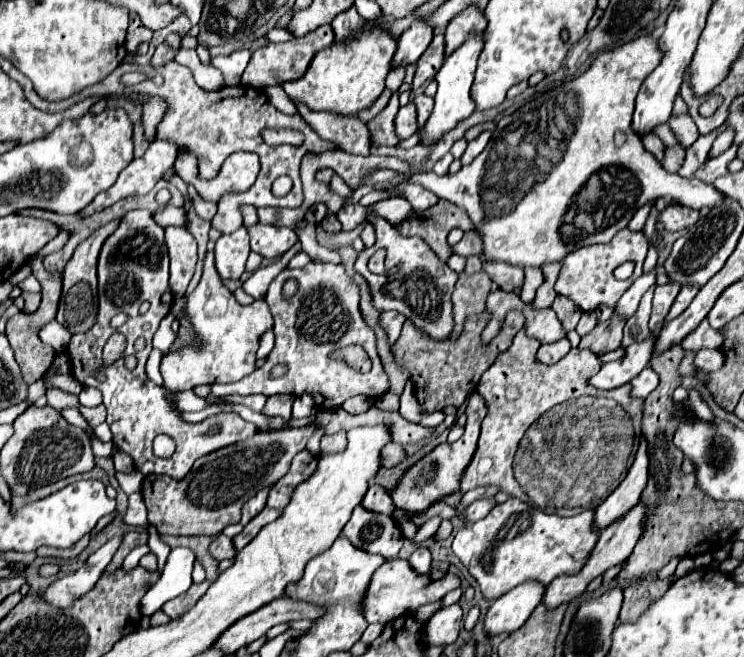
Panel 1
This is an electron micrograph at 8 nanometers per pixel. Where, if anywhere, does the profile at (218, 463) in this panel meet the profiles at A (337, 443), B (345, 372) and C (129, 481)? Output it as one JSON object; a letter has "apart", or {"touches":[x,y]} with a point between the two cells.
{"A":{"touches":[334,432]},"B":{"touches":[328,409]},"C":{"touches":[142,483]}}

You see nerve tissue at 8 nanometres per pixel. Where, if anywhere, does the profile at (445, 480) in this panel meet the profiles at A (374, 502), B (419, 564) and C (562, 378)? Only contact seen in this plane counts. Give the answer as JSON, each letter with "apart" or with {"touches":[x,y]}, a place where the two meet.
{"A":{"touches":[392,499]},"B":"apart","C":{"touches":[478,436]}}

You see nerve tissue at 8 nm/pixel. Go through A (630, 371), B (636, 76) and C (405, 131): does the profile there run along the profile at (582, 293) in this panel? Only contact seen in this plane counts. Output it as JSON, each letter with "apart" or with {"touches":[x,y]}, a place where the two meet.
{"A":"apart","B":{"touches":[590,244]},"C":"apart"}

